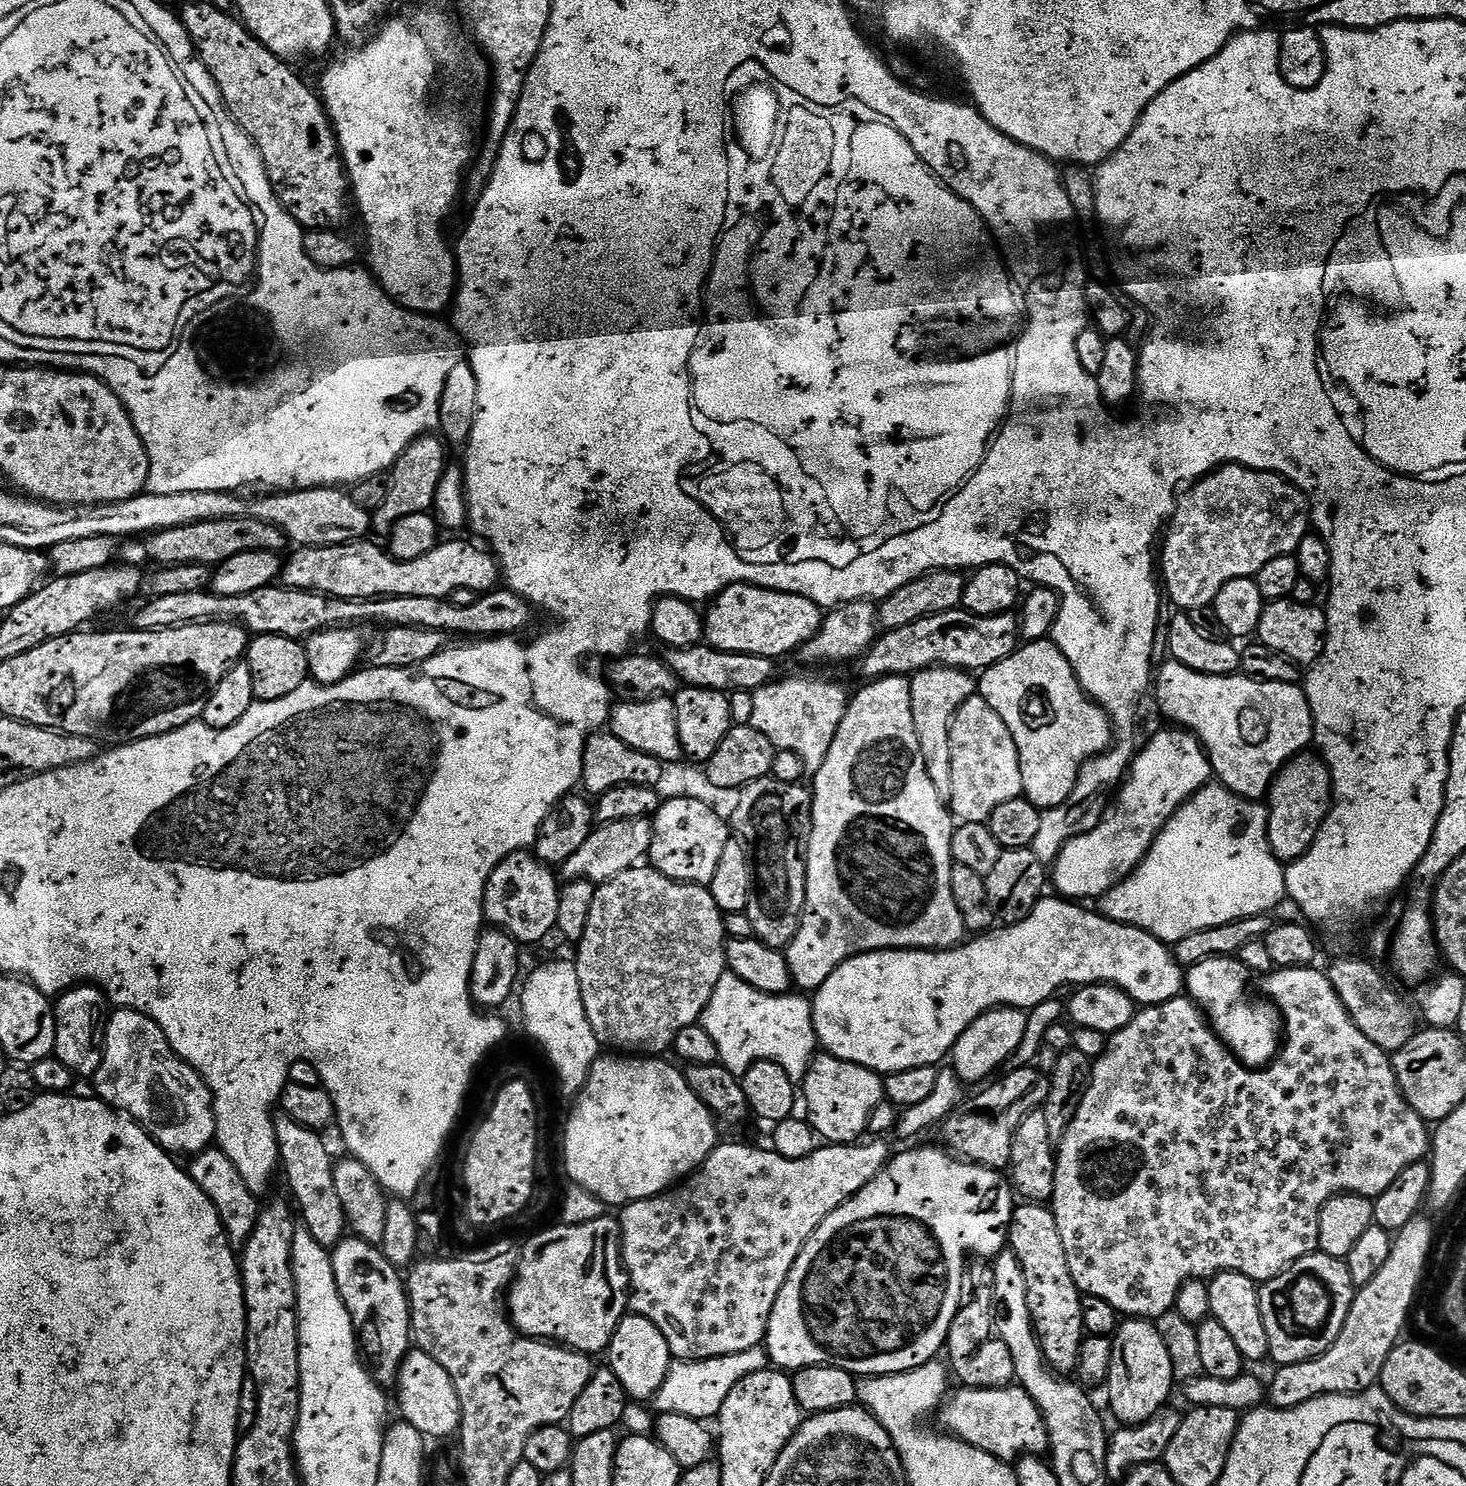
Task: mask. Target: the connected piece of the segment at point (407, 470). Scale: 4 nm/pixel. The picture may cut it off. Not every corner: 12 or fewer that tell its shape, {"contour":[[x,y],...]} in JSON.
{"contour":[[439,435],[418,436],[390,470],[371,513],[387,537],[402,518],[433,511],[449,463]]}

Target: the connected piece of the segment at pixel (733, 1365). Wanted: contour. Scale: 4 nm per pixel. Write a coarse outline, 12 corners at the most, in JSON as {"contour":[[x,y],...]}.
{"contour":[[767,1347],[673,1363],[655,1411],[701,1422],[769,1367]]}

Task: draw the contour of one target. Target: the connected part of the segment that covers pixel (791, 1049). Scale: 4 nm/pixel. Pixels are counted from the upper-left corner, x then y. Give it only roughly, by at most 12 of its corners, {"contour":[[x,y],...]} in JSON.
{"contour":[[724,971],[704,1007],[719,1063],[774,1062],[798,1086],[817,1055],[812,1001]]}

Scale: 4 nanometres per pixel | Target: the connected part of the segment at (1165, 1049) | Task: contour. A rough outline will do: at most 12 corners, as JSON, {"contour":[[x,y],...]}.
{"contour":[[1327,971],[1250,1068],[1187,995],[1092,1066],[1050,1207],[1149,1322],[1430,1152]]}

